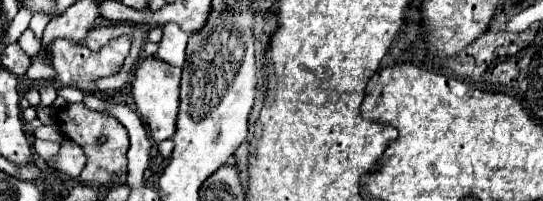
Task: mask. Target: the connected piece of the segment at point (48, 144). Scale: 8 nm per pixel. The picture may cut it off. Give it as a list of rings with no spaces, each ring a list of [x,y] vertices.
[[[36,139],[36,143],[34,143],[34,151],[36,151],[36,155],[40,155],[40,157],[48,163],[50,159],[54,159],[54,157],[60,153],[60,143]]]

